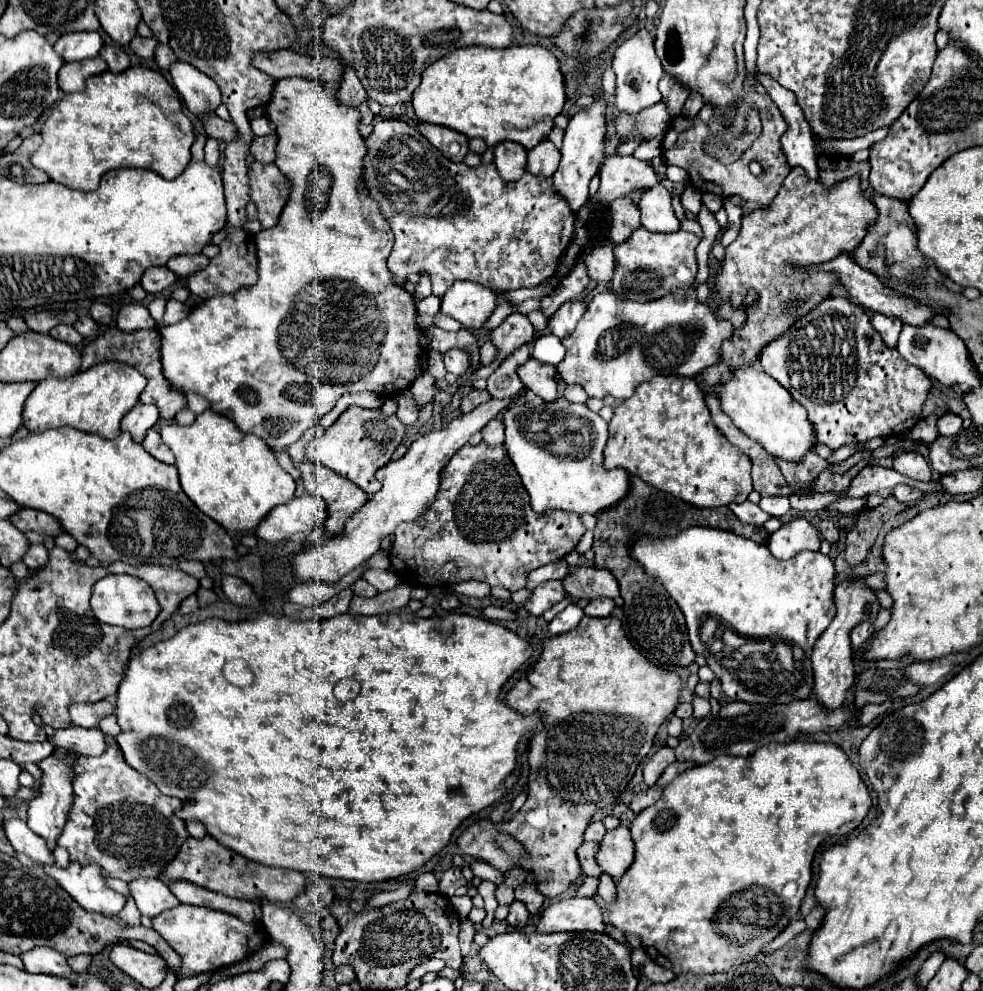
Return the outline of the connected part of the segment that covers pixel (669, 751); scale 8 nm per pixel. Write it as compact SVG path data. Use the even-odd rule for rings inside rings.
M664 745L664 747L660 747L660 749L646 761L646 767L644 767L644 781L646 781L646 785L652 787L652 785L658 781L658 777L662 775L662 771L664 771L670 763L674 763L674 749L668 747L668 745Z

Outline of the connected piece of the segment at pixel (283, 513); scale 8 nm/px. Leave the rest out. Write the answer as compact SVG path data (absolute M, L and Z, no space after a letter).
M294 497L290 503L278 505L256 527L256 537L278 543L296 534L308 534L326 519L326 507L318 507L318 497Z

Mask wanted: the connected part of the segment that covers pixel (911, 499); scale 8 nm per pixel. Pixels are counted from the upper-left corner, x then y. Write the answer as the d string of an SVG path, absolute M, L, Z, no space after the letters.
M896 485L894 493L892 493L900 503L916 503L920 501L920 497L924 495L920 489L914 489L910 485Z

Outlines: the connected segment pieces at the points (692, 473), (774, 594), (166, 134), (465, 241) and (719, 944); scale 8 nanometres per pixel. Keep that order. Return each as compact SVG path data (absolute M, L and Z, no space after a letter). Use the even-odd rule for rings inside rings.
M654 377L636 387L634 395L614 407L614 417L610 421L610 439L604 449L604 467L610 465L628 469L634 475L640 475L646 483L680 497L690 505L704 507L724 507L730 503L742 503L752 491L750 469L752 461L740 453L726 437L712 425L710 411L704 403L704 395L698 389L694 379L676 379L676 377Z
M694 527L694 529L684 529L682 533L678 533L678 537L666 537L666 541L654 541L654 537L638 537L638 541L634 541L634 545L630 545L630 555L634 555L634 559L646 569L646 573L650 573L650 577L658 579L664 589L672 595L672 599L678 603L678 607L684 613L686 619L686 627L688 627L688 637L690 643L694 647L694 651L698 655L706 657L708 667L714 671L714 675L720 679L722 683L722 691L734 699L734 701L746 701L746 703L792 703L796 699L808 699L810 697L810 689L812 689L812 665L810 665L810 653L812 647L816 643L816 639L824 633L824 629L830 625L830 621L836 615L836 605L834 605L834 563L828 555L822 555L818 551L802 551L796 557L788 559L788 561L778 561L766 545L758 545L746 537L738 537L734 533L726 533L722 529L706 529L706 527ZM712 615L720 629L716 631L712 641L704 641L702 639L702 623L706 621L706 617Z
M130 67L120 75L106 71L90 77L84 91L66 93L50 107L40 133L44 141L32 153L32 165L46 171L52 181L80 191L96 189L106 171L120 167L142 167L156 171L164 179L174 179L190 163L190 147L194 143L192 123L182 111L178 93L158 71L146 67Z
M400 119L378 121L374 125L374 131L364 139L364 143L368 147L362 169L366 189L370 191L370 197L380 203L380 211L396 235L394 249L388 257L388 267L394 273L394 281L398 285L406 283L408 273L428 271L432 277L432 294L441 298L456 279L476 281L490 287L494 293L502 293L520 287L536 287L556 273L560 253L564 253L564 249L574 237L574 213L568 201L554 193L552 177L538 177L526 171L518 181L506 183L502 181L502 177L498 177L498 169L494 163L478 167L452 163L442 153L438 153L438 149L432 147L420 131ZM392 135L398 135L396 139L402 139L402 155L406 157L406 161L410 161L414 153L428 155L428 183L420 183L420 187L418 183L412 183L412 189L408 191L402 191L396 185L384 185L386 175L394 169L394 155L390 163L386 161L384 151L384 141L392 141ZM424 189L438 191L436 197L428 197L428 213L424 213Z
M782 743L782 745L766 745L760 747L758 753L746 757L716 757L714 761L706 765L696 765L692 769L686 769L680 773L662 793L660 801L652 807L644 809L636 815L636 819L630 825L632 841L636 847L634 863L630 869L620 877L616 883L616 899L612 903L606 903L606 917L608 921L618 927L624 933L638 935L642 939L642 947L648 953L648 957L668 967L674 975L682 973L694 973L694 975L708 975L708 973L722 973L726 969L738 967L746 961L756 959L756 955L762 951L764 945L768 945L774 937L778 937L788 923L798 915L800 903L808 891L808 885L812 881L812 861L818 845L832 835L846 835L854 831L862 819L866 817L872 801L868 795L866 785L862 783L858 771L852 767L848 757L832 743ZM794 881L798 885L798 891L794 897L784 897L782 889L786 883Z

